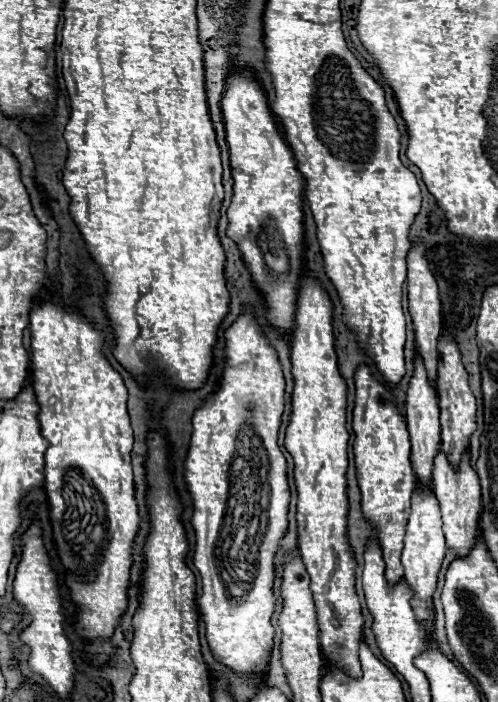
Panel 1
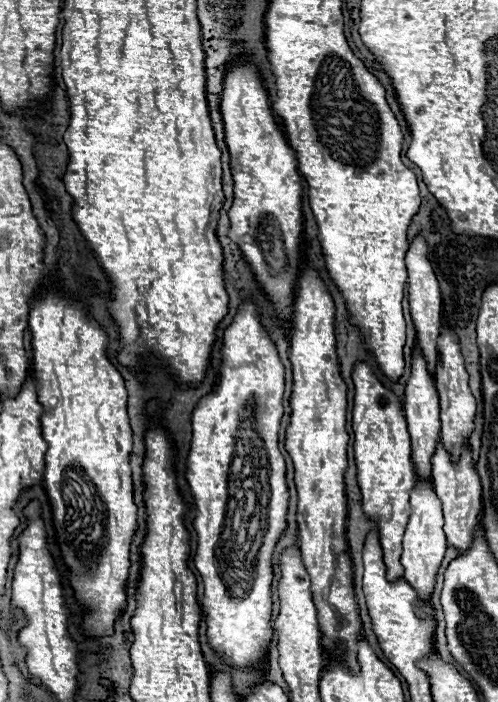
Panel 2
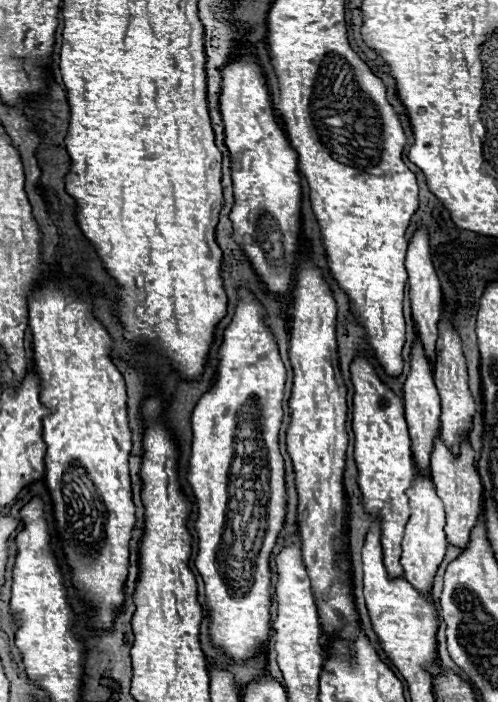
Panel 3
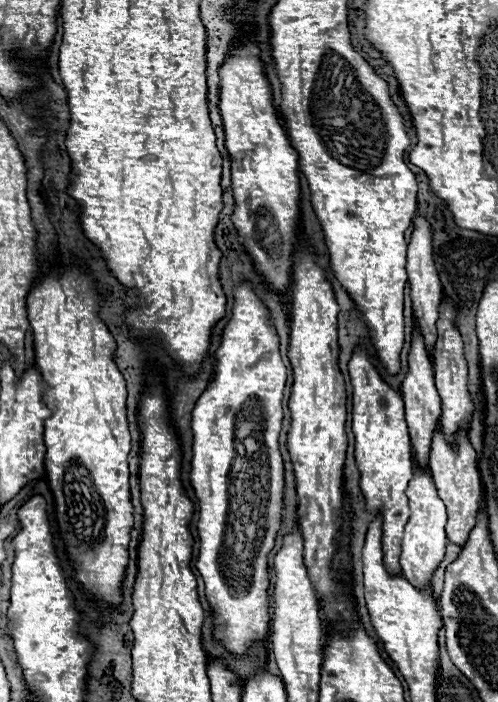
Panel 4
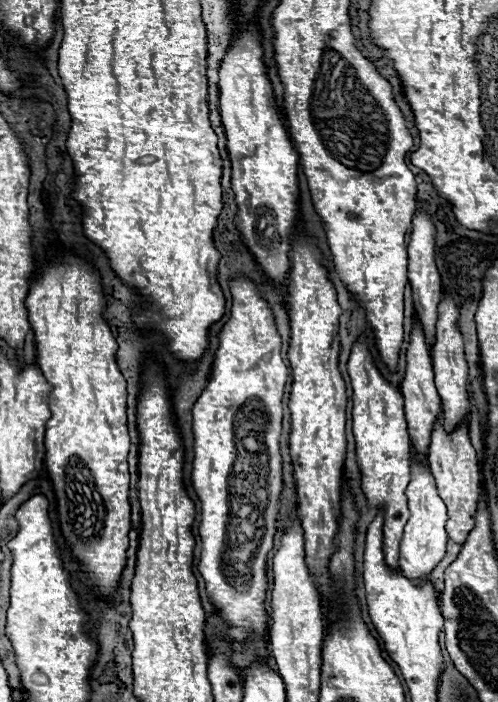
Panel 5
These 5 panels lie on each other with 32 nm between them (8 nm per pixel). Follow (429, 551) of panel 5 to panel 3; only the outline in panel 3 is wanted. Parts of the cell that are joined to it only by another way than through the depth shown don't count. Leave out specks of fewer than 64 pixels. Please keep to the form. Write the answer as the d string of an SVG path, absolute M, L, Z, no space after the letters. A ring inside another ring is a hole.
M416 474L412 488L408 490L408 498L410 498L410 508L412 508L412 516L406 524L406 532L404 532L404 540L402 540L402 558L400 564L404 566L404 578L420 592L420 594L430 594L432 592L432 582L434 582L434 574L444 558L446 552L446 534L444 534L444 506L442 500L436 496L434 484L428 476L420 476Z

